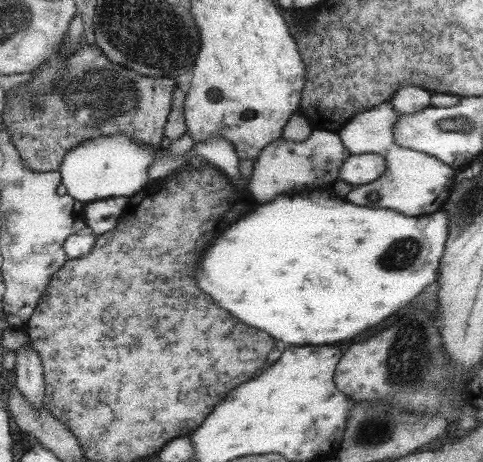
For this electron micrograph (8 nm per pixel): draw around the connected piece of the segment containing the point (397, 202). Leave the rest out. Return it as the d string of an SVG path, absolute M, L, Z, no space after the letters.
M382 102L371 110L365 110L365 113L349 119L338 132L340 141L354 155L377 153L383 155L386 160L386 170L381 177L365 186L357 186L345 198L359 206L386 208L401 214L413 214L413 217L437 212L454 187L457 172L432 155L398 145L394 141L394 124L398 114L389 102Z

